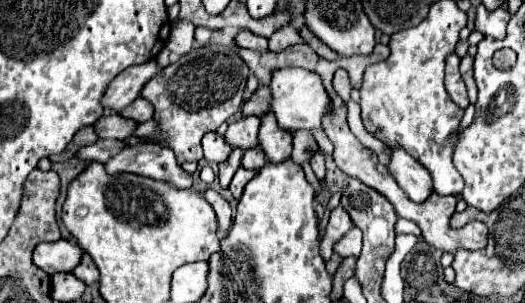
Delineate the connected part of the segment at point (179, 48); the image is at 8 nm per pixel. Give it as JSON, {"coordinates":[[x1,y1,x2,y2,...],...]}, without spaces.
{"coordinates":[[180,21,176,27,172,27,166,47,174,55,184,55,186,51,192,49,192,41,194,41,194,25,190,21]]}

